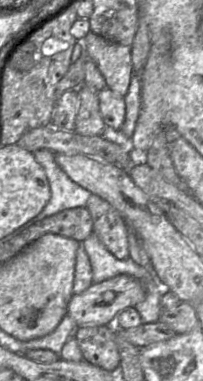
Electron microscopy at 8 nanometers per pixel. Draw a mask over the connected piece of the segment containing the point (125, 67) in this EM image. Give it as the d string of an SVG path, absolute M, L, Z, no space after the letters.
M93 32L82 42L87 58L96 63L107 87L124 97L133 71L131 47L112 42Z

